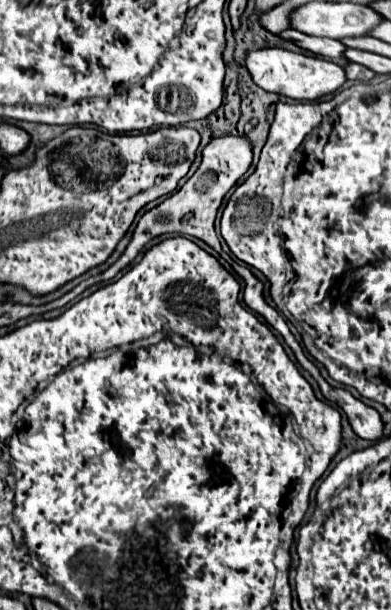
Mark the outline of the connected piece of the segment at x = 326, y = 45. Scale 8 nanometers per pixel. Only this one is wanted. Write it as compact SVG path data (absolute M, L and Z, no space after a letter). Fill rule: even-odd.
M286 30L280 34L284 40L292 40L296 46L316 54L316 56L324 56L324 58L342 58L344 52L348 50L340 40L326 40L326 38L318 38L318 36L306 36L304 32L298 30Z

